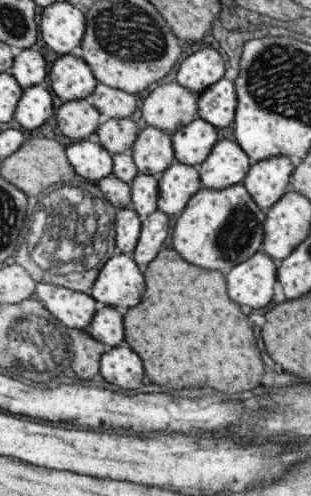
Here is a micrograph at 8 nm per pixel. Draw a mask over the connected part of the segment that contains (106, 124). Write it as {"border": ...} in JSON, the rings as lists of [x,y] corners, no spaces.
{"border":[[[130,117],[103,119],[94,138],[112,155],[116,155],[131,153],[139,133],[139,126]]]}

